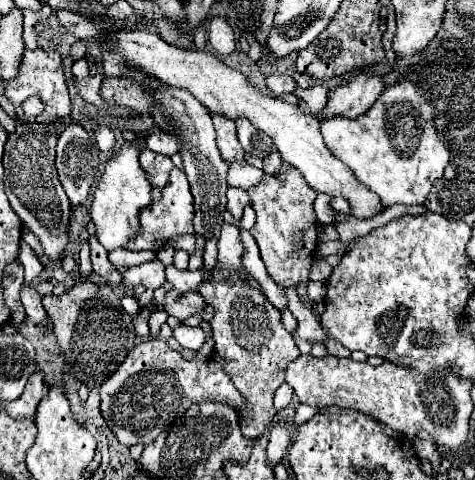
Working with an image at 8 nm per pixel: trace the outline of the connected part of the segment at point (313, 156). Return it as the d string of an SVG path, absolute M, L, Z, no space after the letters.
M117 30L113 38L101 40L101 62L105 74L109 77L123 76L127 72L141 72L145 76L161 80L163 84L191 92L213 114L221 114L223 118L229 120L245 116L257 130L273 138L275 148L279 150L283 162L295 166L315 192L347 198L351 204L351 214L355 218L371 218L381 212L379 196L367 192L367 188L363 188L355 180L355 176L351 176L351 170L339 158L331 156L331 152L323 144L317 116L307 114L299 106L263 94L241 72L221 64L213 54L175 48L155 32Z

